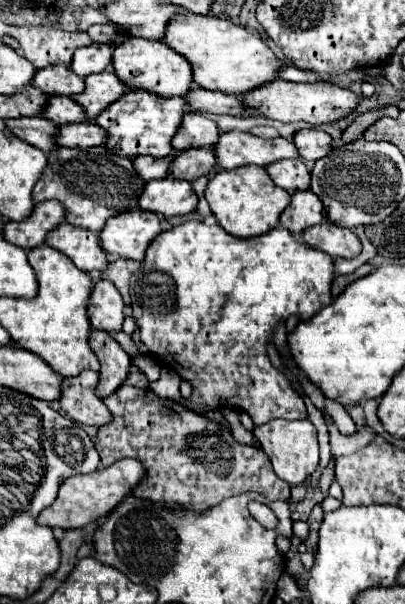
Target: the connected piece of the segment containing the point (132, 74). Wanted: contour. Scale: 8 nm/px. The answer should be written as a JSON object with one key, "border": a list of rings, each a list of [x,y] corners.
{"border":[[[128,37],[124,43],[120,43],[114,49],[112,57],[114,73],[128,85],[146,89],[156,95],[186,95],[192,87],[192,67],[188,61],[184,61],[184,55],[172,51],[164,41],[158,39],[140,39],[140,37]]]}

